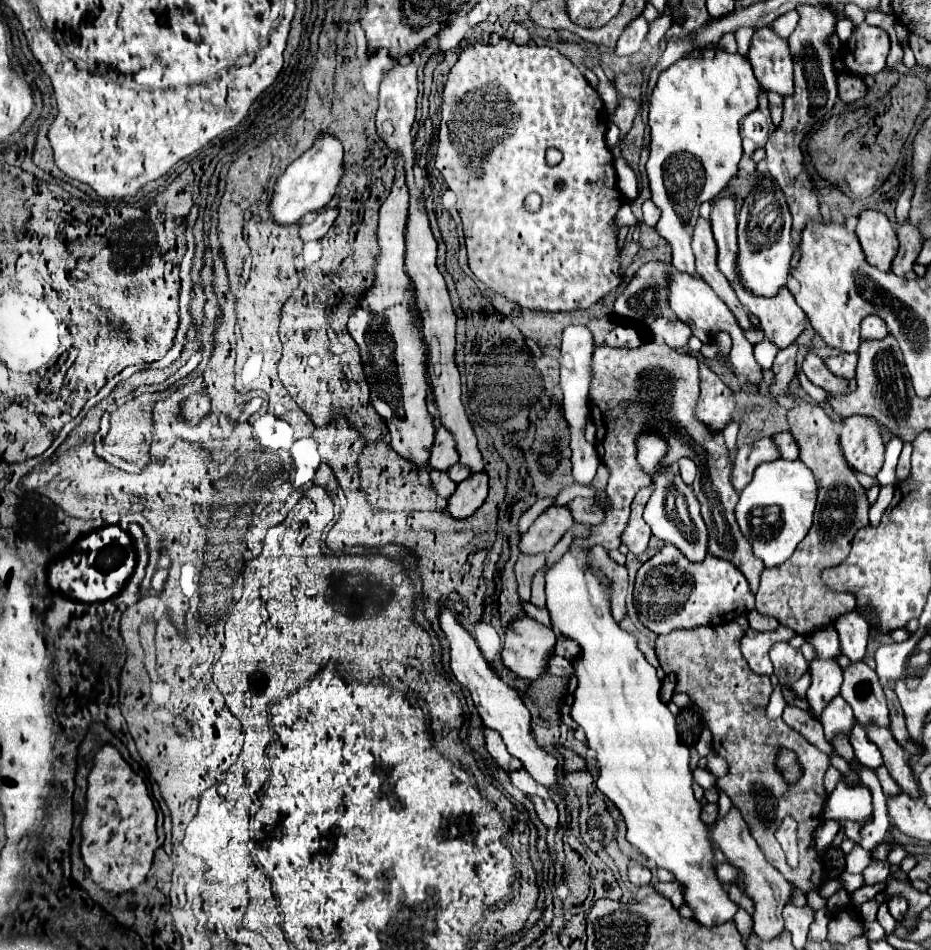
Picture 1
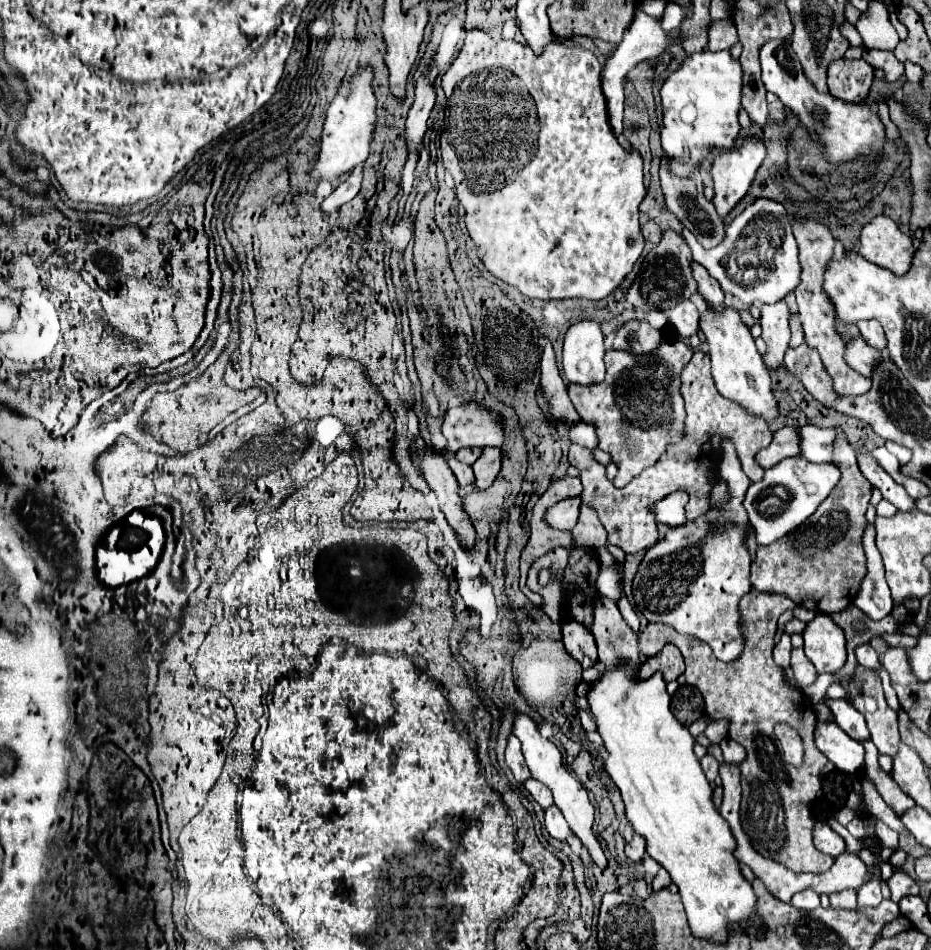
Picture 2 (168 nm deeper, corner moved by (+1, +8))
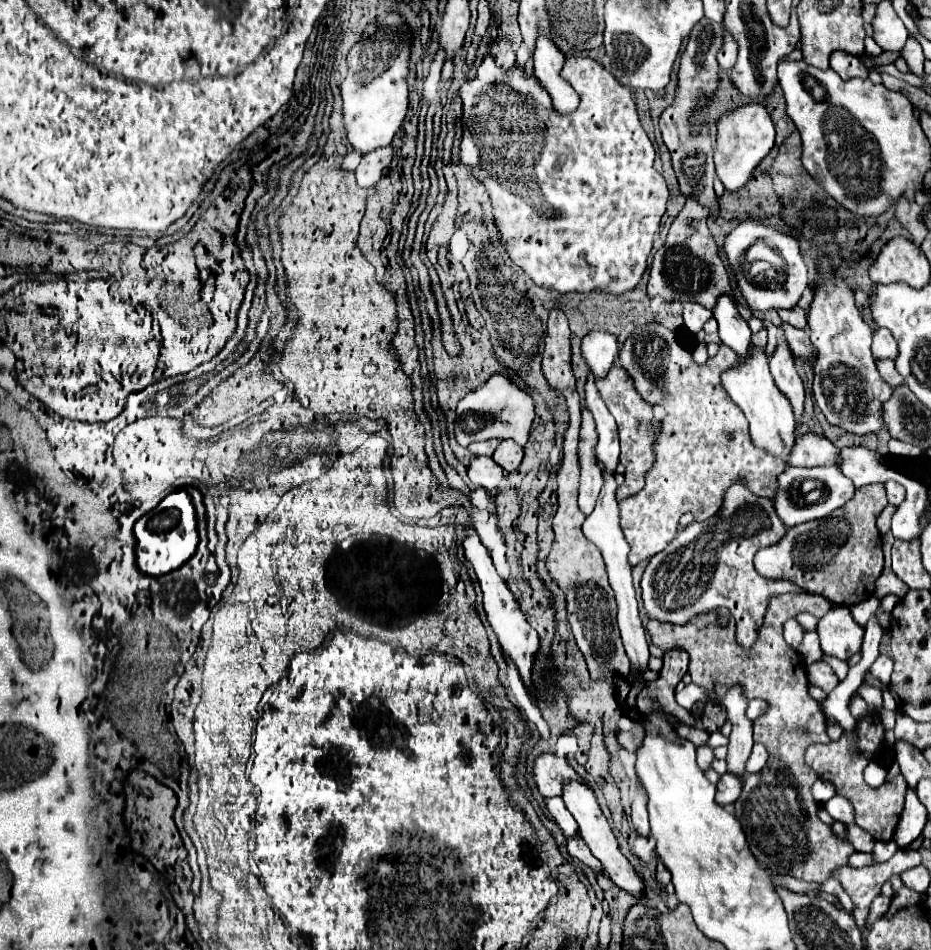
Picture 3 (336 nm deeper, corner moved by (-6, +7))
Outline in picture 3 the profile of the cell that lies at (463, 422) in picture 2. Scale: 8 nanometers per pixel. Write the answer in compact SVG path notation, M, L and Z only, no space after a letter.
M496 373L480 389L468 393L458 403L454 433L462 447L468 447L472 441L488 439L512 439L518 445L526 445L534 417L534 397L516 385L508 375Z

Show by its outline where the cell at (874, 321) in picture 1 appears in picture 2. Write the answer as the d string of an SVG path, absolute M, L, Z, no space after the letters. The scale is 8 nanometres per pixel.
M859 320L857 328L859 328L859 332L867 344L871 344L877 350L885 350L885 346L887 346L885 332L877 320Z

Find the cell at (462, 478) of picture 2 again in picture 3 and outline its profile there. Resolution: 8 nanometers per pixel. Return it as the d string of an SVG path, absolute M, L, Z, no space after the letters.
M474 457L468 467L468 477L476 487L492 491L502 485L504 469L492 457Z

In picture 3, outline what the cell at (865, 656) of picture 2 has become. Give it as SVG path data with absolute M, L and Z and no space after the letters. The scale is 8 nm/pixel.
M880 655L876 659L876 663L870 667L870 675L886 687L890 683L890 675L892 675L892 659L886 655Z

